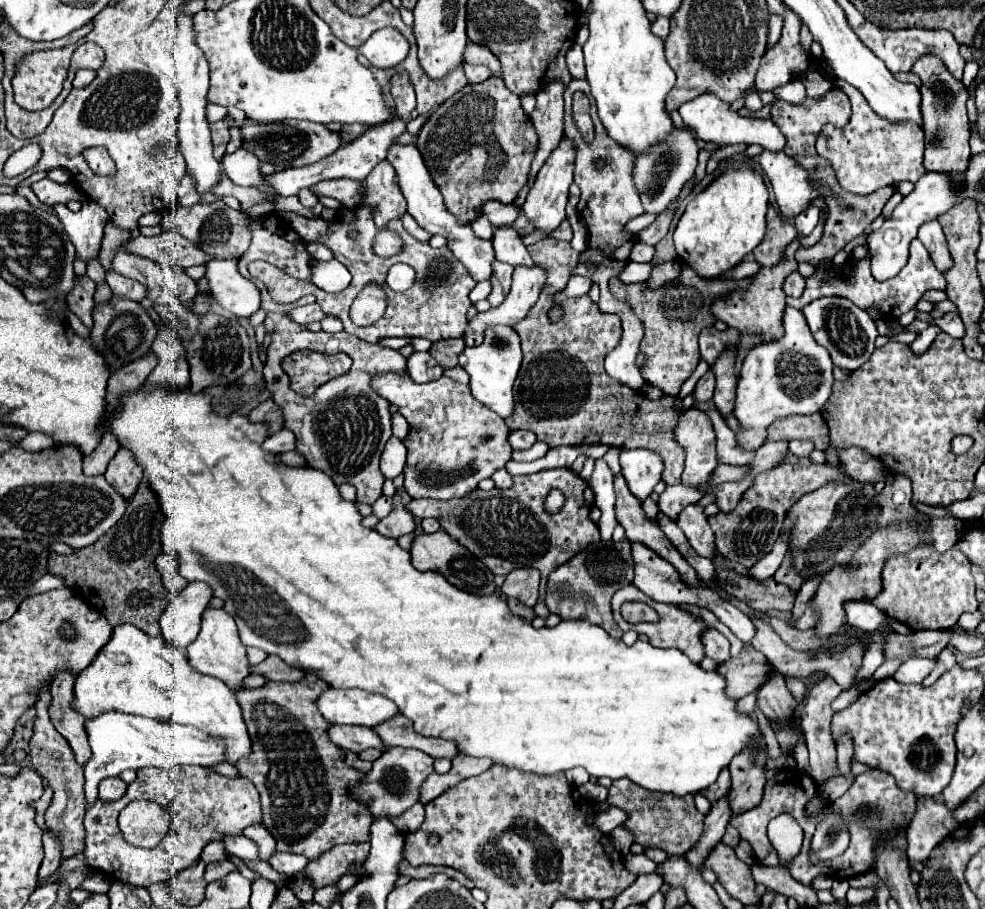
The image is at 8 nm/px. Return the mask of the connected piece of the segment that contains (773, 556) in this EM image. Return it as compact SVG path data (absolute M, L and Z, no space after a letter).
M780 536L776 540L772 552L768 556L764 556L758 564L754 564L750 568L750 572L754 574L754 580L766 580L766 578L772 578L774 576L774 572L780 568L782 560L784 560L786 546L788 546L788 540L784 540L784 536Z

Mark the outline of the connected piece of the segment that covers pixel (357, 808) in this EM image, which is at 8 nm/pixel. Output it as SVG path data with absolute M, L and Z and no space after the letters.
M306 674L300 682L266 682L262 688L238 690L236 698L242 708L244 722L252 740L252 752L236 762L236 768L242 776L254 782L262 798L264 826L276 838L278 852L302 854L308 860L316 860L328 848L348 842L368 842L370 840L370 822L372 814L364 802L358 802L350 794L350 786L362 778L364 772L346 764L346 750L338 748L328 738L328 728L332 726L322 718L316 708L318 694L328 690L328 684L314 674Z

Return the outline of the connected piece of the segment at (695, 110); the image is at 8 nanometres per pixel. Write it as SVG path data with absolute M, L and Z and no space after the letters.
M702 94L702 96L682 104L680 106L680 116L682 116L684 124L694 128L704 142L716 144L718 148L732 146L732 144L758 144L764 150L778 152L786 144L784 134L778 130L778 126L770 118L742 116L740 112L734 112L726 102L722 102L716 94Z

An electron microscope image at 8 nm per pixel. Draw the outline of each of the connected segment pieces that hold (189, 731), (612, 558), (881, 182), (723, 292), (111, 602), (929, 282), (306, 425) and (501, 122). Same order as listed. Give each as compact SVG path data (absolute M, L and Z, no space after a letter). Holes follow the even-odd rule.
M106 712L98 718L86 722L88 742L92 748L92 758L84 766L86 776L86 806L98 798L98 784L104 778L118 776L120 772L132 768L140 770L144 766L156 768L174 768L174 766L200 766L200 768L214 768L216 764L226 760L226 744L222 736L206 734L194 726L182 726L174 722L158 722L152 718Z
M630 540L622 542L600 542L600 544L590 544L584 550L580 550L570 562L558 566L548 576L548 586L546 586L546 606L552 614L558 614L562 620L572 620L572 618L584 618L590 620L596 626L602 626L612 638L622 638L622 630L612 618L610 610L610 600L616 590L632 584L634 580L634 562L630 564L632 554L630 554Z
M834 78L832 88L842 90L852 104L852 118L846 128L824 126L816 140L816 150L822 158L832 162L836 178L842 188L854 194L872 194L878 188L892 186L900 180L916 182L926 170L922 166L924 156L924 132L920 126L892 126L868 106L862 92L848 82Z
M682 266L682 272L676 280L666 282L664 286L650 290L646 282L636 284L624 284L624 288L614 294L616 298L628 298L628 302L634 306L634 312L644 322L644 340L640 342L640 350L646 352L648 360L642 368L642 378L648 384L658 386L664 394L678 396L682 384L686 378L694 372L694 368L700 362L698 352L698 334L706 326L714 326L716 318L710 310L710 306L734 290L748 290L748 284L752 284L752 278L746 280L722 280L722 282L706 282L704 278L698 278L690 266Z
M142 480L136 496L126 504L124 516L98 542L80 548L70 556L50 554L48 572L62 576L66 586L78 592L112 626L128 622L150 636L158 636L162 608L174 598L174 594L164 588L162 578L154 568L154 560L160 554L160 526L162 508L158 506L154 492L148 488L148 482Z
M916 238L912 244L910 244L910 258L908 258L908 264L906 268L896 274L894 278L886 280L886 282L878 282L874 280L874 276L870 274L870 262L868 258L864 258L862 262L854 262L850 260L846 266L842 268L836 268L836 266L830 266L830 268L818 268L816 274L812 278L806 280L806 290L800 298L786 298L786 304L796 308L796 310L802 310L806 304L810 304L812 300L818 300L818 298L824 298L824 296L840 296L840 298L848 298L850 302L854 302L856 306L860 308L866 308L866 306L872 306L876 310L880 310L884 314L886 320L892 320L892 318L900 318L902 314L906 314L908 310L912 310L916 306L916 302L922 298L922 294L926 290L944 290L946 288L946 282L944 282L944 276L938 274L934 262L930 262L930 256L928 256L928 250L922 246L922 242ZM830 276L830 282L826 282L824 278Z
M256 282L256 286L262 292L262 308L268 310L268 316L264 322L266 330L274 330L272 342L268 346L264 378L266 378L266 388L272 392L272 400L278 402L278 406L284 410L284 428L296 434L296 440L298 440L296 450L306 456L308 466L326 472L338 486L340 484L356 486L358 502L374 504L382 496L384 476L378 468L378 460L384 450L384 444L392 436L392 430L390 430L392 424L390 424L390 402L386 402L384 398L378 398L374 390L370 390L370 378L374 378L374 374L380 374L380 372L402 372L406 366L406 358L398 350L392 350L380 344L368 344L368 342L358 340L352 334L340 332L342 352L346 352L354 360L350 372L330 380L326 386L320 386L314 392L314 396L302 398L290 390L288 378L280 368L282 358L296 350L306 350L306 348L334 354L340 348L340 340L336 340L336 336L340 334L310 332L304 326L284 316L284 310L288 310L290 306L310 304L314 302L314 296L304 296L296 300L294 304L286 306L286 304L274 302L260 282Z
M498 76L482 84L468 84L450 96L430 114L416 138L416 148L434 184L442 192L446 208L462 224L470 224L478 218L480 208L492 198L498 198L502 204L514 202L528 182L536 146L536 130L524 114L520 98L514 96Z

